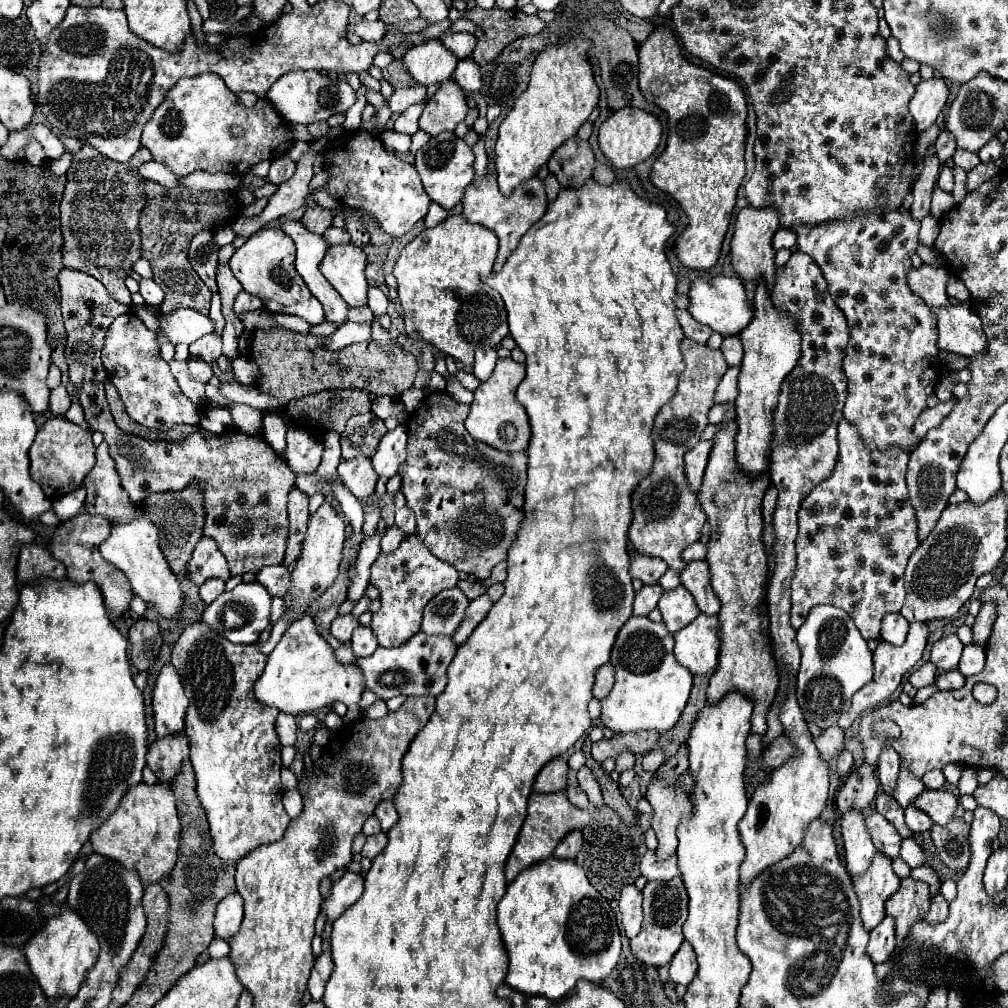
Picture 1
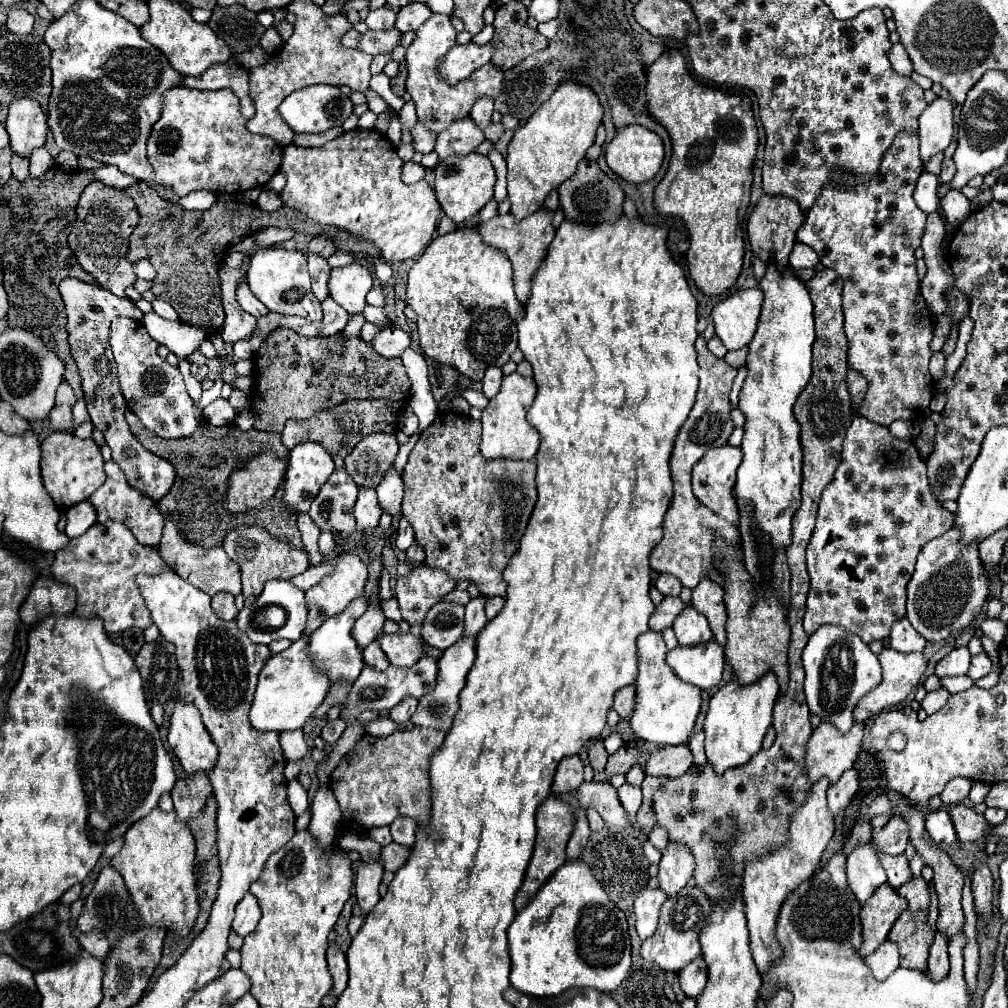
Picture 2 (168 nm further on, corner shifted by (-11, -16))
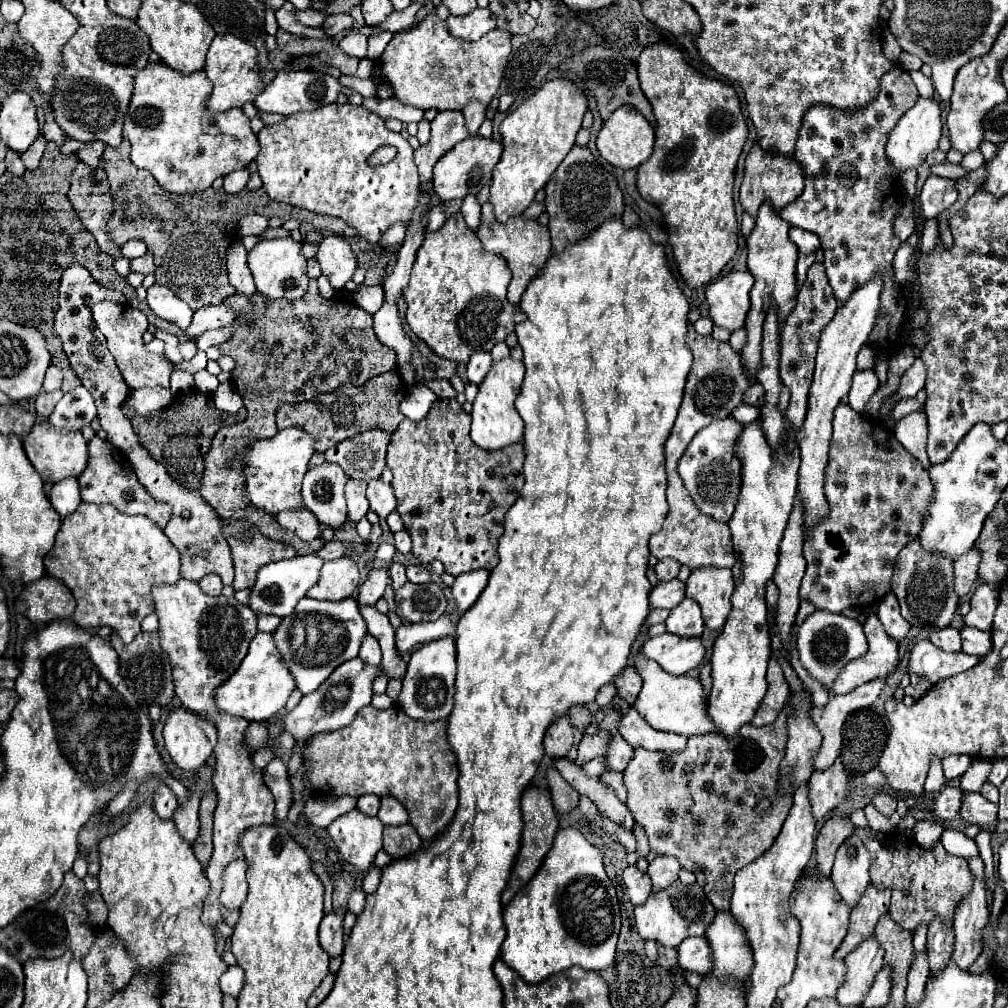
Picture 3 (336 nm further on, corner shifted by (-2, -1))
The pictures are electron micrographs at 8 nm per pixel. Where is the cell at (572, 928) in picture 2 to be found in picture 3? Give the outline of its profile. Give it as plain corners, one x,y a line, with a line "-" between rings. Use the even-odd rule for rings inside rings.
560,829
538,873
506,905
504,923
508,935
502,959
528,983
540,983
574,965
590,971
612,965
620,931
620,905
604,871
600,849
590,845
578,829

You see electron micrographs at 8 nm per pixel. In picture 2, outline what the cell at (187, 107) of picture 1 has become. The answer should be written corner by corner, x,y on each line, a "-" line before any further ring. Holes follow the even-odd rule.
171,88
163,96
161,118
153,124
147,140
147,158
155,172
155,182
173,188
183,198
193,190
245,192
265,186
283,160
283,146
245,128
239,98
233,90
191,90

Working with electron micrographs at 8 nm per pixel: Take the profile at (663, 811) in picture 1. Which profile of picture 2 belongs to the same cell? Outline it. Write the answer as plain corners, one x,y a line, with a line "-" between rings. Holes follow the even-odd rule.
669,844
663,852
663,858
659,862
659,880
661,880
661,890
667,896
673,896
679,892
693,876
695,870
695,858
683,844

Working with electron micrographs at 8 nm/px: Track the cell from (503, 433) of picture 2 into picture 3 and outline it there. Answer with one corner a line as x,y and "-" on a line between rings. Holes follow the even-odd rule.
508,357
502,361
494,361
490,373
478,385
478,395
474,399
472,413
470,413
472,415
470,435
472,435
472,441
476,445
480,445
482,449
502,449
506,445
522,441
524,421
514,407
514,401
520,393
522,381
524,381
524,363

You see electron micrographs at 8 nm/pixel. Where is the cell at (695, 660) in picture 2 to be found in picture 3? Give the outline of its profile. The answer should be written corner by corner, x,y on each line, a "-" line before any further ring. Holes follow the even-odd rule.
672,633
648,637
640,649
646,659
656,661
670,675
684,675
702,665
702,639
686,639

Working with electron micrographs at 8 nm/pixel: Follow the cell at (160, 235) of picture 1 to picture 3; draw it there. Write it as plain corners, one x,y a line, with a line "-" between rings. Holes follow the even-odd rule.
122,139
118,147
106,147
104,171
108,175
110,193
114,199
114,209
106,225
112,245
120,247
128,239
144,241
156,261
156,283
172,289
182,301
190,305
192,311
198,311
206,305
218,305
236,293
226,275
226,249
236,239
236,225
244,215
258,213
264,217
280,217
282,221
300,219
306,223
320,219
320,229
328,229
330,233
342,237
356,235
354,229
346,225
346,221
272,201
264,189
244,189
238,195
220,193
212,187
186,195
166,193
154,181
154,177
150,177
150,173
132,165
130,143
126,139

